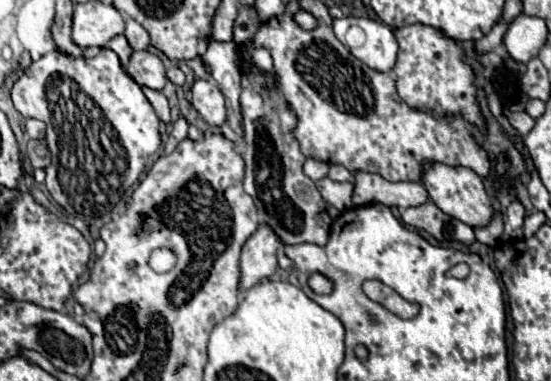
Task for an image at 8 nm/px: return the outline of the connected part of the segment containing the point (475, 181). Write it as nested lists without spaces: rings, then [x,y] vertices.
[[[429,161],[429,169],[423,171],[421,183],[425,183],[425,189],[427,189],[429,197],[431,197],[431,201],[443,213],[447,213],[447,215],[471,225],[471,227],[487,225],[495,215],[491,199],[489,199],[487,191],[483,189],[481,177],[475,171],[467,169],[467,167],[451,167],[451,165]]]

